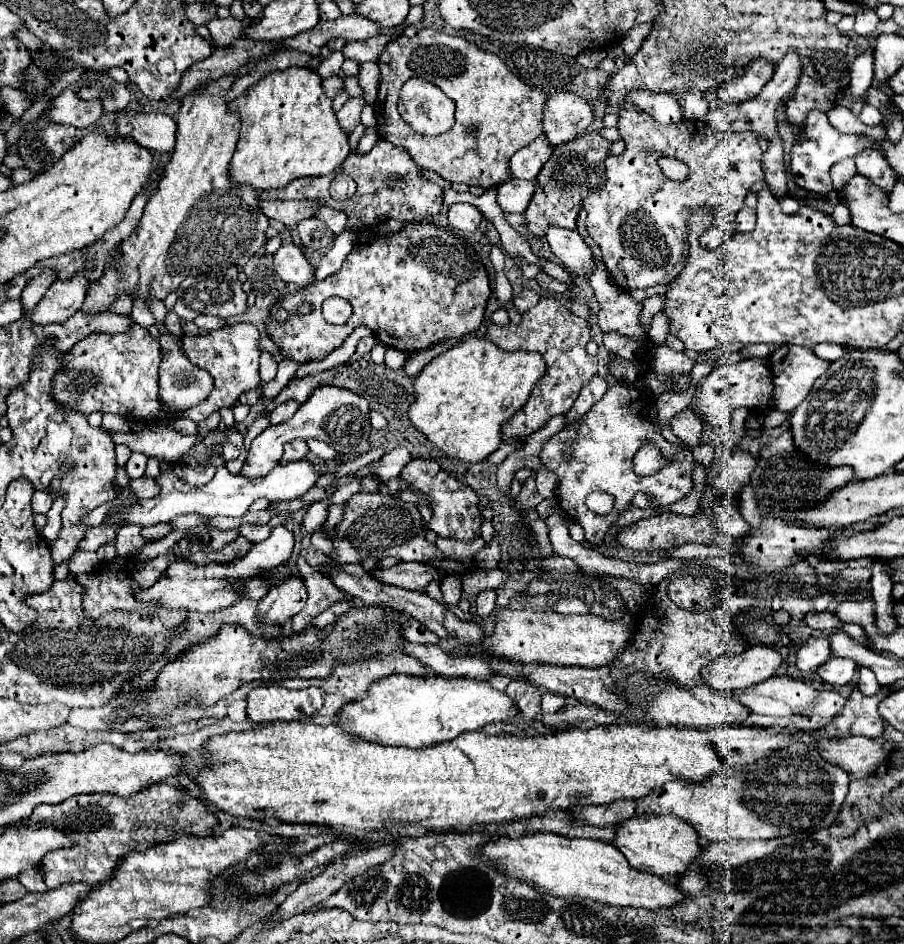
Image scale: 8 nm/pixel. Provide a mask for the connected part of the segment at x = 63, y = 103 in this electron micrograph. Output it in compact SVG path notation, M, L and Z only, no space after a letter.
M65 89L57 99L51 103L51 119L57 123L69 123L77 129L91 127L99 117L103 109L99 101L83 101L75 97L71 89Z

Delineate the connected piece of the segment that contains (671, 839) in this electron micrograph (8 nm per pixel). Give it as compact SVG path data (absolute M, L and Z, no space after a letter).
M635 815L615 825L613 845L627 857L629 865L637 871L645 871L659 877L681 875L687 865L699 855L701 845L695 829L679 817L665 815Z

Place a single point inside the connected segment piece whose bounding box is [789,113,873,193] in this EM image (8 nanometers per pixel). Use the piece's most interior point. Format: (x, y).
(819, 146)

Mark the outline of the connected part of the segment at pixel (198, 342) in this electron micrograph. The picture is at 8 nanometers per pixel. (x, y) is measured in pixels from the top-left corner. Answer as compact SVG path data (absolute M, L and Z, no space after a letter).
M235 323L227 325L221 329L215 329L211 333L197 335L185 335L183 337L183 351L187 357L193 361L193 365L199 365L201 369L207 369L215 381L215 387L211 391L211 397L203 401L203 405L195 409L187 409L183 417L191 417L193 421L203 421L211 413L215 413L221 407L233 407L237 405L237 399L241 393L253 391L261 387L261 377L259 377L259 329L253 323Z

